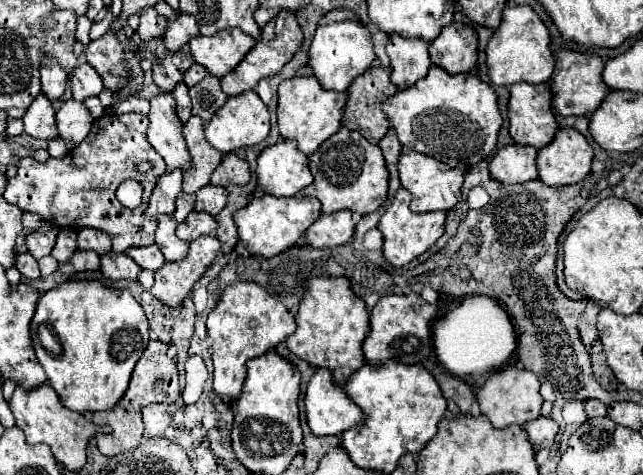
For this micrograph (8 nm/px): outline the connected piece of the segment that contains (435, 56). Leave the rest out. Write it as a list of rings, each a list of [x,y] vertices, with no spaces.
[[[450,23],[434,43],[430,43],[428,53],[432,65],[448,73],[466,73],[474,69],[478,59],[478,37],[476,31],[466,23]]]

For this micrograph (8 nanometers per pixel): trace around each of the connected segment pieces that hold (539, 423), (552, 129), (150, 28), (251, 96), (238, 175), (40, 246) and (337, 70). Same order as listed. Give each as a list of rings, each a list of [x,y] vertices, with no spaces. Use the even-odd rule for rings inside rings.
[[[538,417],[530,423],[526,423],[524,429],[528,433],[528,441],[532,443],[534,451],[540,451],[540,449],[552,447],[554,437],[558,433],[558,423],[552,421],[550,417]]]
[[[514,83],[510,85],[510,101],[508,101],[508,119],[510,119],[510,137],[518,145],[532,145],[536,149],[546,147],[558,129],[554,113],[550,109],[550,87],[542,85],[528,85],[528,83]]]
[[[148,7],[144,11],[140,11],[140,25],[138,25],[138,35],[142,37],[142,41],[150,41],[154,37],[162,37],[162,27],[166,27],[166,17],[158,15],[156,9]]]
[[[246,91],[234,97],[228,97],[226,103],[216,111],[216,115],[206,123],[206,141],[218,149],[222,155],[230,151],[238,151],[242,147],[250,147],[266,139],[270,133],[270,115],[264,101],[258,97],[256,91]]]
[[[236,153],[224,155],[222,163],[214,169],[210,183],[212,185],[244,185],[250,179],[250,171],[248,171],[248,163],[244,159],[240,159]]]
[[[46,227],[46,231],[32,231],[26,237],[26,247],[28,247],[30,255],[34,259],[42,259],[44,255],[48,255],[52,251],[52,247],[54,247],[56,235],[58,235],[56,227]]]
[[[330,11],[320,17],[308,51],[308,65],[324,89],[346,91],[350,83],[374,63],[374,59],[376,57],[370,33],[360,25],[352,11]]]

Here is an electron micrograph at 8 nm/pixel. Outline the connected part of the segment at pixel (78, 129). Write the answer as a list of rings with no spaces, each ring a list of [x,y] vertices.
[[[62,99],[60,109],[56,111],[56,125],[60,137],[66,141],[68,149],[74,149],[90,131],[94,119],[84,103],[76,99]]]

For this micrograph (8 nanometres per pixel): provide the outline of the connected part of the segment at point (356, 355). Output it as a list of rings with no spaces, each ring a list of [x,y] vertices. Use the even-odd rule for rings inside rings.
[[[312,277],[300,301],[296,325],[296,331],[286,339],[288,351],[316,369],[330,369],[336,385],[344,385],[346,379],[364,365],[362,341],[370,329],[368,309],[364,301],[352,293],[350,281],[346,277]]]

